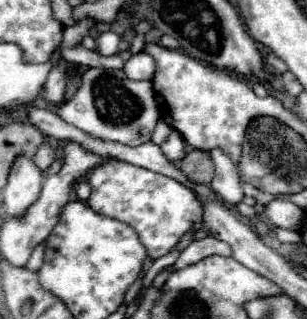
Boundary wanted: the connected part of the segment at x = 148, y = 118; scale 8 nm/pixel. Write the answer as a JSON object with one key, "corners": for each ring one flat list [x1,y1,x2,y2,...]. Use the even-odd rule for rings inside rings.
{"corners":[[93,67,81,77,81,85,69,101,53,109,63,121,85,131,91,137,137,147,151,141,151,133,159,121,159,109,151,81,131,81,119,69]]}

